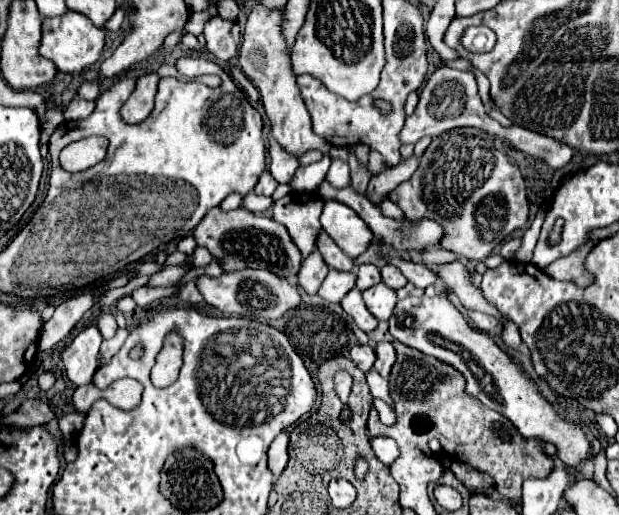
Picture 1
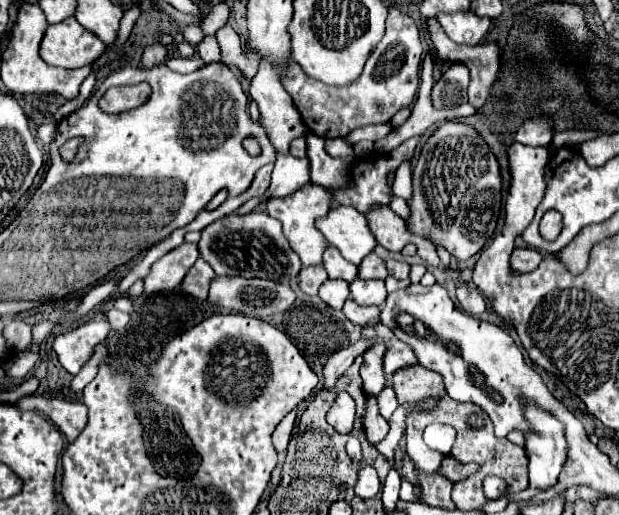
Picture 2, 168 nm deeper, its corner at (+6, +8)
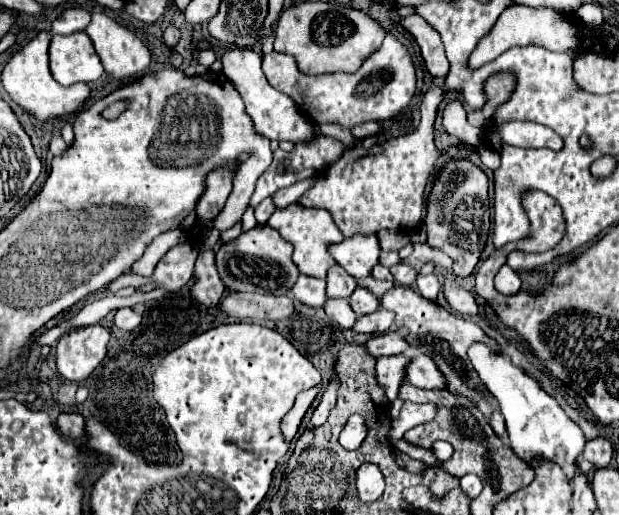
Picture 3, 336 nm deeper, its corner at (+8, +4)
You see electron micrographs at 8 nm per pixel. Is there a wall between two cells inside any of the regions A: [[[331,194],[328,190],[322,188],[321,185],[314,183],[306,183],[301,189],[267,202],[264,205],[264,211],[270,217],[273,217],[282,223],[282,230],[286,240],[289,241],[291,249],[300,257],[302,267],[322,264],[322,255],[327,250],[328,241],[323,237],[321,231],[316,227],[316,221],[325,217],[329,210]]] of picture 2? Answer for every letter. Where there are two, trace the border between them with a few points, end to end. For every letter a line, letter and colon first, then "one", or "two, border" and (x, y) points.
A: one

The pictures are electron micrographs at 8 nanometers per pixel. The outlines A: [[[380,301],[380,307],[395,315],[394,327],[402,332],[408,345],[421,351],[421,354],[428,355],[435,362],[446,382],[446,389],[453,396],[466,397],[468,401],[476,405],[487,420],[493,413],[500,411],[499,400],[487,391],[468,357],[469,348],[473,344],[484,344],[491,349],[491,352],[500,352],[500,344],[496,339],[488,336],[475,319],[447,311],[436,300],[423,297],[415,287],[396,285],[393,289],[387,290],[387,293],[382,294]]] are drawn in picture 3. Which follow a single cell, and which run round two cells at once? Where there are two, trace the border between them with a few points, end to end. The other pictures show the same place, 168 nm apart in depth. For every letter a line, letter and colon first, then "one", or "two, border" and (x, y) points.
A: one

